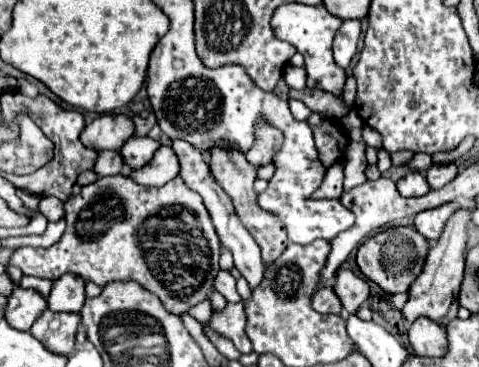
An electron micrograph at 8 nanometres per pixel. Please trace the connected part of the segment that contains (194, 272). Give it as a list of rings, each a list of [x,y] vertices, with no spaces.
[[[122,174],[104,176],[104,178],[98,178],[94,184],[84,186],[80,194],[72,196],[72,198],[64,204],[64,208],[66,208],[66,230],[64,230],[62,238],[60,238],[54,246],[50,246],[50,248],[18,248],[18,250],[14,250],[14,254],[12,254],[10,260],[8,260],[8,266],[20,268],[22,274],[26,274],[26,276],[48,278],[48,280],[56,280],[56,278],[60,278],[62,274],[72,272],[72,274],[76,274],[76,276],[80,276],[80,278],[84,278],[84,280],[90,280],[90,282],[94,282],[94,284],[98,284],[98,286],[106,286],[106,284],[116,282],[116,280],[122,280],[122,282],[124,282],[124,280],[134,280],[134,282],[138,282],[144,290],[156,294],[156,296],[160,298],[162,306],[164,306],[168,312],[172,312],[172,314],[184,314],[184,312],[188,312],[192,306],[196,306],[196,304],[200,304],[202,300],[208,298],[208,294],[210,294],[210,290],[212,290],[212,282],[214,282],[216,274],[220,272],[220,266],[218,266],[220,240],[218,240],[218,236],[216,236],[216,230],[214,230],[214,224],[212,224],[212,220],[210,220],[210,214],[208,214],[206,206],[202,204],[202,198],[200,198],[196,192],[192,192],[192,190],[184,184],[182,178],[174,178],[174,180],[170,180],[168,184],[160,186],[160,188],[144,188],[142,184],[136,184],[130,176],[122,176]]]

